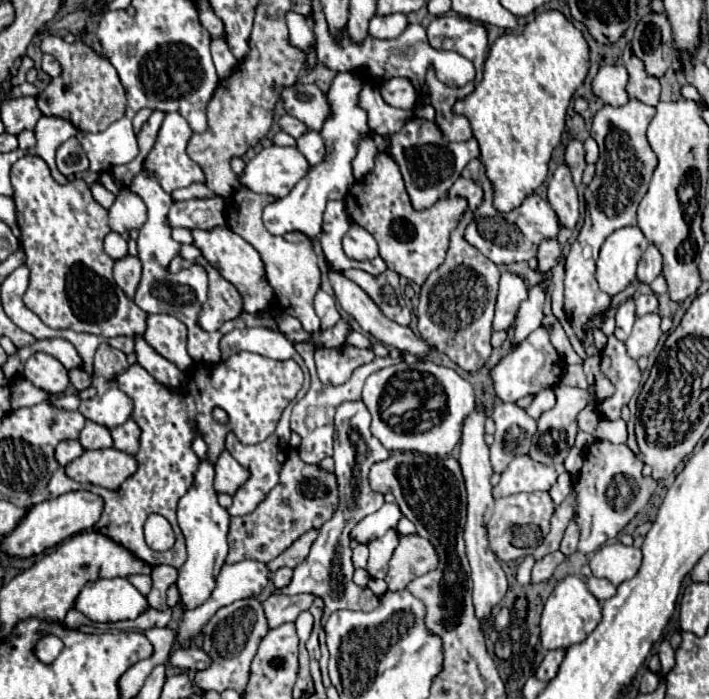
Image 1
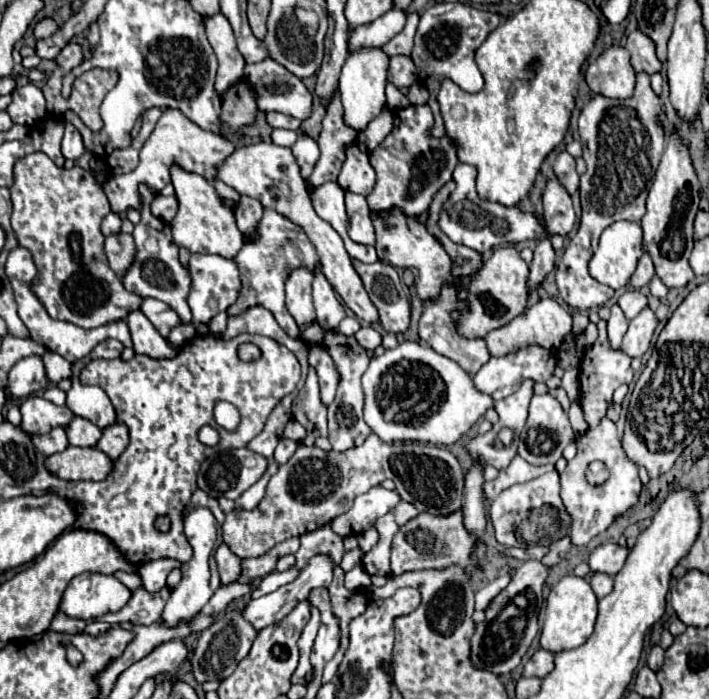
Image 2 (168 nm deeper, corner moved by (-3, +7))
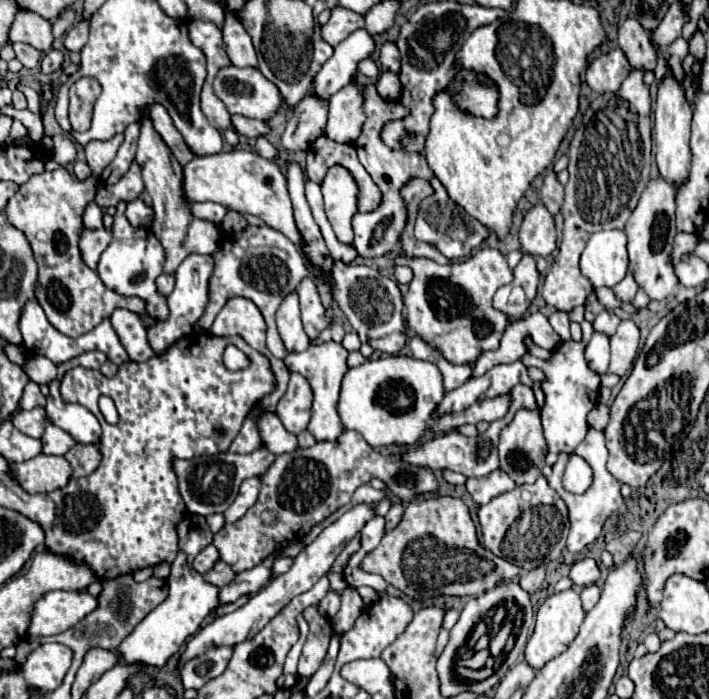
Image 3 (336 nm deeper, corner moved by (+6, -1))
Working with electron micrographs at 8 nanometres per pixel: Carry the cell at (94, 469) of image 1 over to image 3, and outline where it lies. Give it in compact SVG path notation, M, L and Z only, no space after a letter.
M42 453L30 461L14 463L14 475L28 493L46 493L66 487L72 479L72 467L64 457Z

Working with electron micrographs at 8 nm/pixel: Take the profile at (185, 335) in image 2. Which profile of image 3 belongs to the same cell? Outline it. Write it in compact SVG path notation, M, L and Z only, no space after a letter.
M188 255L180 267L176 269L176 287L168 295L170 305L170 321L158 321L154 327L148 329L148 341L154 353L164 353L170 345L174 345L180 337L190 335L194 331L194 325L204 315L208 305L208 291L210 291L210 277L214 273L214 259L210 255Z

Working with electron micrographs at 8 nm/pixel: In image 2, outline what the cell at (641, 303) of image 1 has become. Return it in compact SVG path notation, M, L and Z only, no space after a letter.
M629 291L619 297L617 305L623 309L627 319L633 319L641 309L647 307L647 297L641 291Z

